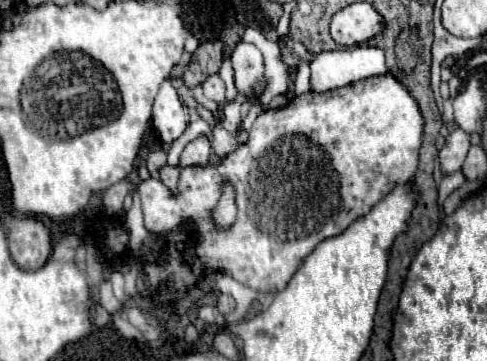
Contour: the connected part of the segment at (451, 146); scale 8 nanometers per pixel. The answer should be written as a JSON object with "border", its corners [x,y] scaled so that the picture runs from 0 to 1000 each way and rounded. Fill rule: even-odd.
{"border":[[[934,355],[934,360],[918,377],[914,404],[901,416],[910,482],[938,476],[938,471],[951,460],[963,410],[967,410],[963,366],[955,366],[955,360],[947,360],[947,355]]]}

